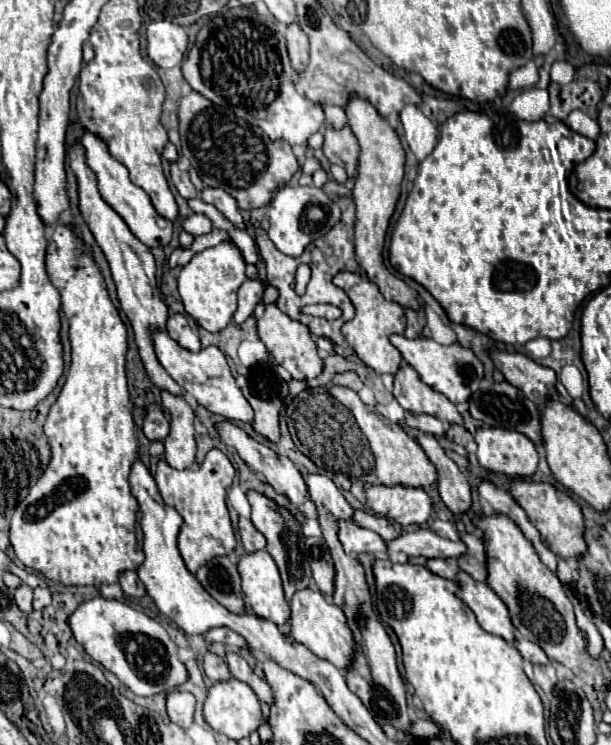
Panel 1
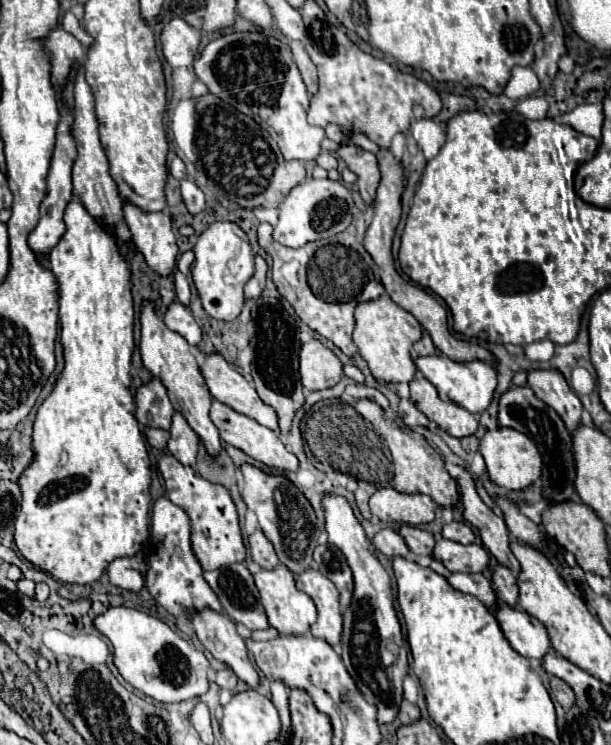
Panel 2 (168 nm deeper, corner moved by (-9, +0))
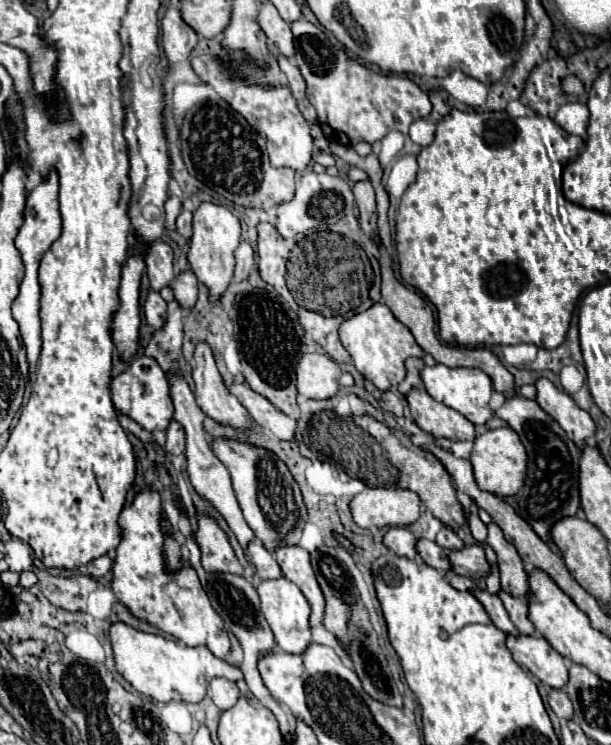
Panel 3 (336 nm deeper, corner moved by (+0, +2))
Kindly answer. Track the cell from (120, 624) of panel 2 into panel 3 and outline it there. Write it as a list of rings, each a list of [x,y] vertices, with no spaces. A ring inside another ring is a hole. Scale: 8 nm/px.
[[[122,622],[110,626],[110,638],[114,648],[116,670],[142,694],[158,700],[182,700],[182,702],[200,702],[206,696],[208,684],[212,678],[226,678],[238,682],[242,672],[238,666],[228,660],[218,660],[208,648],[184,646],[174,640],[166,640],[158,634],[146,634],[134,630]]]

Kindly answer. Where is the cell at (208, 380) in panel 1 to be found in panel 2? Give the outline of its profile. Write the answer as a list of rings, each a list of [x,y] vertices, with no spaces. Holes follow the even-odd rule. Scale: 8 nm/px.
[[[219,352],[205,354],[201,374],[203,374],[205,386],[209,388],[211,396],[217,402],[223,402],[225,406],[231,406],[233,410],[247,414],[259,424],[271,430],[277,430],[275,410],[261,402],[255,388]]]

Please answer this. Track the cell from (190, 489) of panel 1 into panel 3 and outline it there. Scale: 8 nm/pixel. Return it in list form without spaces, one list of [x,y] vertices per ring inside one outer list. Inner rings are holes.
[[[196,516],[198,530],[194,534],[200,550],[202,550],[202,566],[206,572],[224,572],[224,574],[238,574],[244,576],[244,568],[240,566],[234,550],[220,530],[216,520],[208,516]]]

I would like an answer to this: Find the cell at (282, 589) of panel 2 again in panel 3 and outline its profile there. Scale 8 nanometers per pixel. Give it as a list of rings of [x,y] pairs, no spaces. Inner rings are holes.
[[[278,578],[278,580],[260,582],[258,594],[262,600],[262,614],[274,632],[278,648],[284,652],[290,652],[290,654],[302,654],[310,646],[312,634],[310,634],[310,620],[308,620],[310,618],[310,604],[304,598],[304,594],[300,592],[300,588],[286,578]]]

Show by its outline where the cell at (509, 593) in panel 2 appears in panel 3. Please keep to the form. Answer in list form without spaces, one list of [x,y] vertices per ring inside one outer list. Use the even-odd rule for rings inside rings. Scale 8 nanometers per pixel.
[[[500,592],[498,596],[500,596],[504,608],[508,610],[510,620],[512,620],[514,626],[520,630],[520,634],[532,636],[532,634],[536,632],[536,628],[534,628],[534,624],[532,624],[530,618],[528,618],[528,602],[526,602],[524,598],[514,598],[514,596],[506,594],[506,592]]]

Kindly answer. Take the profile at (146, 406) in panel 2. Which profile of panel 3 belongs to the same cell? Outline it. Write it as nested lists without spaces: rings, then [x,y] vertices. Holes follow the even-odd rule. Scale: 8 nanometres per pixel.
[[[138,356],[136,360],[132,360],[132,364],[126,372],[112,378],[110,396],[112,396],[114,408],[118,412],[134,418],[148,432],[166,430],[172,420],[174,406],[170,404],[170,386],[168,386],[166,374],[162,372],[162,368],[158,366],[158,362],[154,358]]]

